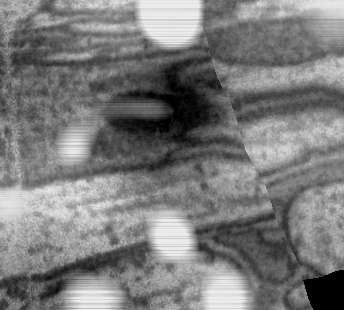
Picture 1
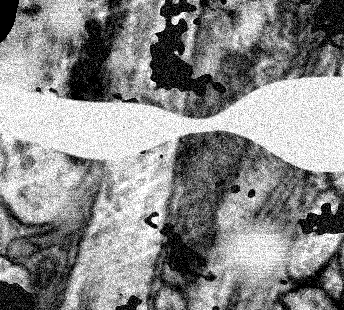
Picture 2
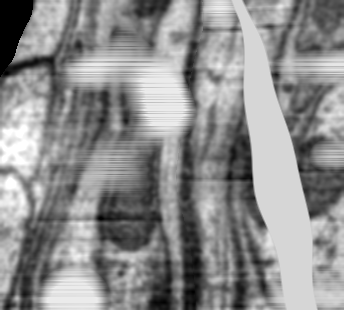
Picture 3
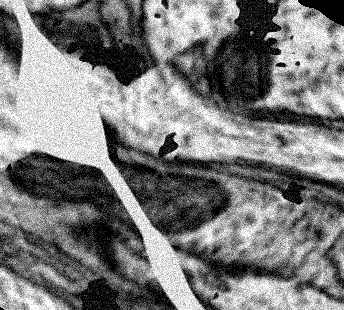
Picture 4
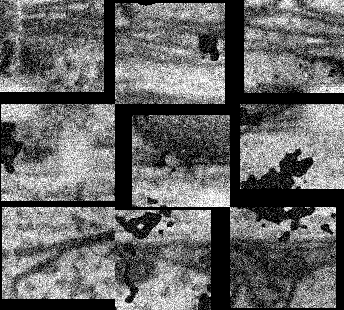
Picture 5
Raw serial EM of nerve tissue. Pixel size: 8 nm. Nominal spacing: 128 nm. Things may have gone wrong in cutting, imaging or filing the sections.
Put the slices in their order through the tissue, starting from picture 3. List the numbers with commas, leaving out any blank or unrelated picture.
3, 4, 2, 5, 1

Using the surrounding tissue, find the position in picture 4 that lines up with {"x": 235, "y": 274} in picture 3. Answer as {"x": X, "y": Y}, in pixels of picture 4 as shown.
{"x": 310, "y": 136}

